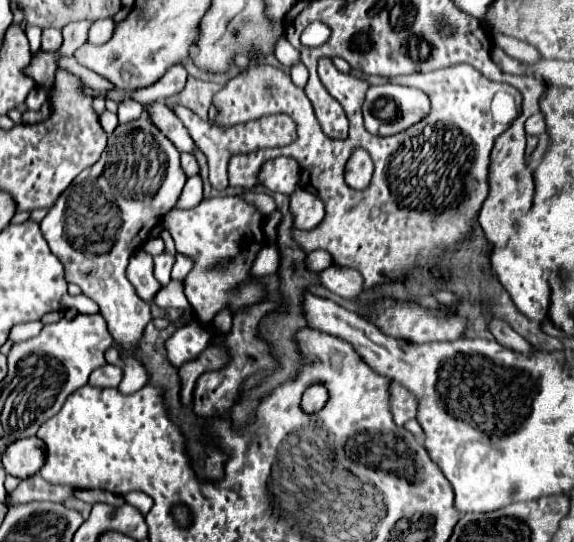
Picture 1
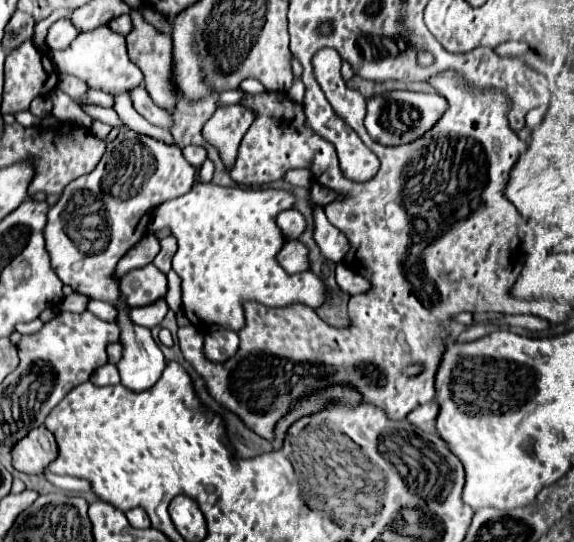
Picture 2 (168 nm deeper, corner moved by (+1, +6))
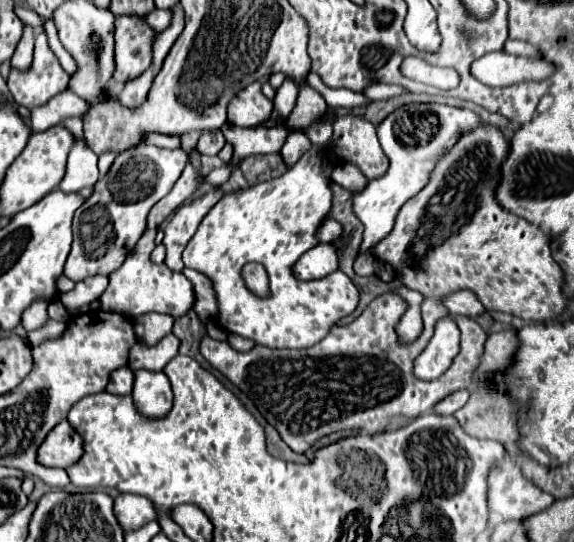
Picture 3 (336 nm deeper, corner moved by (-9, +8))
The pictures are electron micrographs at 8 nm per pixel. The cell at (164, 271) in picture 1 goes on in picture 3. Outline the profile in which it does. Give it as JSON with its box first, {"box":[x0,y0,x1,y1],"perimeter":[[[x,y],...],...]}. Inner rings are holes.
{"box":[164,191,222,271],"perimeter":[[[212,191],[188,205],[182,205],[174,217],[170,219],[168,227],[164,229],[164,245],[166,245],[166,265],[172,271],[182,271],[184,263],[182,263],[182,251],[188,243],[188,239],[196,233],[196,227],[200,225],[202,217],[206,215],[206,211],[222,197],[222,191]]]}

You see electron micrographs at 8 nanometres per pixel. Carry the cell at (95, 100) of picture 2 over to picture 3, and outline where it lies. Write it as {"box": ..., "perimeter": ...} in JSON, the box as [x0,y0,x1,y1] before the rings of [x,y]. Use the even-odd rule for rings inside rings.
{"box":[30,91,90,133],"perimeter":[[[64,91],[64,93],[56,95],[54,99],[50,99],[46,105],[32,109],[30,125],[32,125],[34,133],[46,131],[48,127],[58,125],[64,117],[84,115],[88,109],[90,109],[90,101],[82,99],[74,91]]]}

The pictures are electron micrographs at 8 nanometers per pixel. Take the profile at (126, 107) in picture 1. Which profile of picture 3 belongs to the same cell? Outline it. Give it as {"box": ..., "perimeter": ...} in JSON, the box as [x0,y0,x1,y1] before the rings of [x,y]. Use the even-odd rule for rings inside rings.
{"box":[98,151,116,177],"perimeter":[[[108,151],[103,155],[100,155],[98,158],[98,169],[100,176],[103,177],[110,169],[114,159],[116,157],[116,153],[113,151]]]}

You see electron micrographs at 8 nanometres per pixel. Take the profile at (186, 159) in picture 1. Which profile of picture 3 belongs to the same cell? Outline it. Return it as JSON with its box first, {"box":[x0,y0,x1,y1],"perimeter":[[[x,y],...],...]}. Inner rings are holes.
{"box":[198,131,226,155],"perimeter":[[[204,131],[198,139],[198,153],[200,155],[218,155],[218,151],[224,147],[226,139],[222,135],[222,131]]]}

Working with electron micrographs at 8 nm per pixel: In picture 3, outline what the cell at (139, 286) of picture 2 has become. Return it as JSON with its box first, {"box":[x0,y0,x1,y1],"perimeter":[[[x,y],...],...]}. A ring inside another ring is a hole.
{"box":[100,247,194,317],"perimeter":[[[136,247],[132,255],[128,255],[126,263],[110,275],[110,285],[100,297],[102,311],[116,311],[126,317],[136,317],[142,313],[158,311],[168,313],[172,317],[182,317],[194,303],[192,283],[182,275],[166,267],[164,263],[156,264],[150,261],[150,249]]]}

